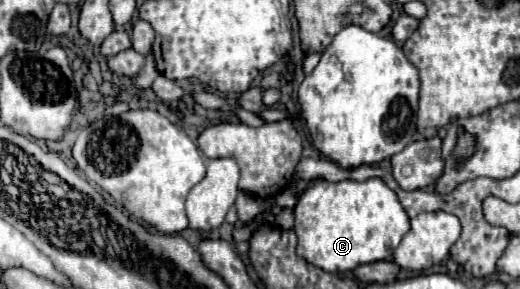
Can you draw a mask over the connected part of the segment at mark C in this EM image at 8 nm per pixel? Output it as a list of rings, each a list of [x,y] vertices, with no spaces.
[[[368,179],[364,183],[358,181],[316,181],[310,185],[300,201],[294,207],[294,219],[296,219],[296,237],[298,237],[298,247],[296,253],[306,259],[308,263],[330,271],[330,273],[348,273],[356,265],[364,263],[374,263],[374,261],[384,261],[400,243],[400,239],[408,233],[410,221],[406,211],[402,209],[396,193],[382,181],[382,179]]]

